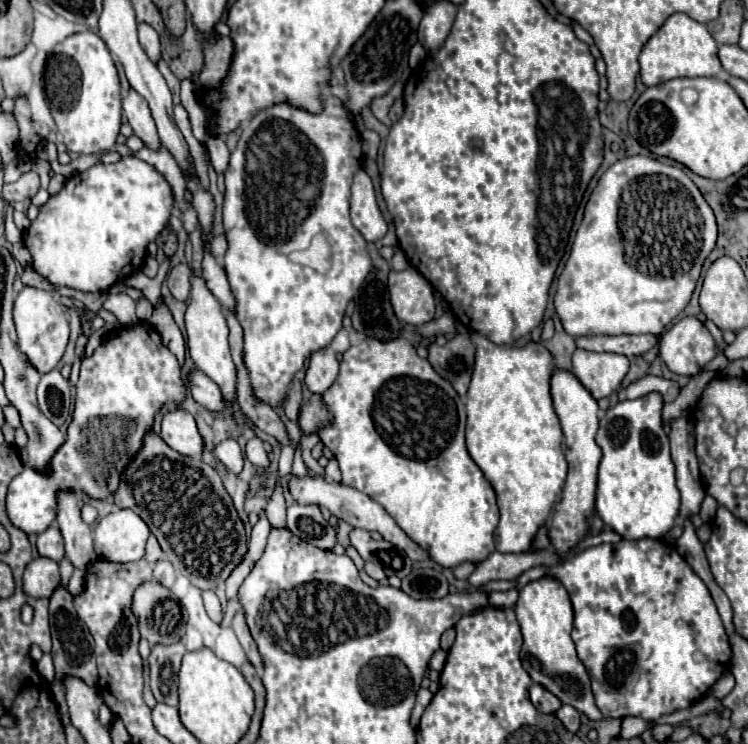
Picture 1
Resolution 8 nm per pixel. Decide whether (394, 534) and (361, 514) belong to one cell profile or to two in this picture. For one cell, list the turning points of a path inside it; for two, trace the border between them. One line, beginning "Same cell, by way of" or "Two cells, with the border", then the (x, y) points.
Same cell, by way of (378, 519)

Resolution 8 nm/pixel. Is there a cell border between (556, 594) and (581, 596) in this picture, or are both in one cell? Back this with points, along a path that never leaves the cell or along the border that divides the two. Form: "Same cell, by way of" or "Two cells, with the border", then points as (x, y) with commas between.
Two cells, with the border (519, 588), (543, 578), (556, 579), (566, 588), (566, 591), (570, 594), (574, 614), (571, 638), (577, 651), (578, 659), (582, 661), (590, 676)

